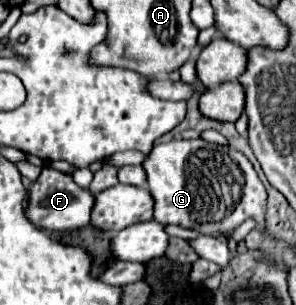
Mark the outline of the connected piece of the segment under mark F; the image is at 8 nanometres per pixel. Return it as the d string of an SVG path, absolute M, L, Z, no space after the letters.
M45 166L41 170L41 176L29 188L29 202L25 206L25 216L33 226L41 230L65 232L89 224L91 208L93 208L93 194L89 190L79 188L69 174Z

